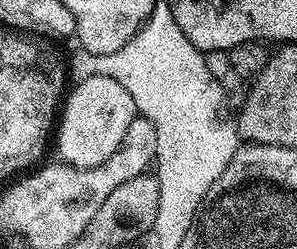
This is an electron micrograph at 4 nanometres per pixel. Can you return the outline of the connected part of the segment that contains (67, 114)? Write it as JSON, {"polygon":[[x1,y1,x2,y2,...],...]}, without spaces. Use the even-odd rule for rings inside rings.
{"polygon":[[90,77,79,80,77,87,67,92,54,135,54,151,61,160,74,167,92,167,106,161,118,149,126,129,138,112,130,93,110,77]]}

